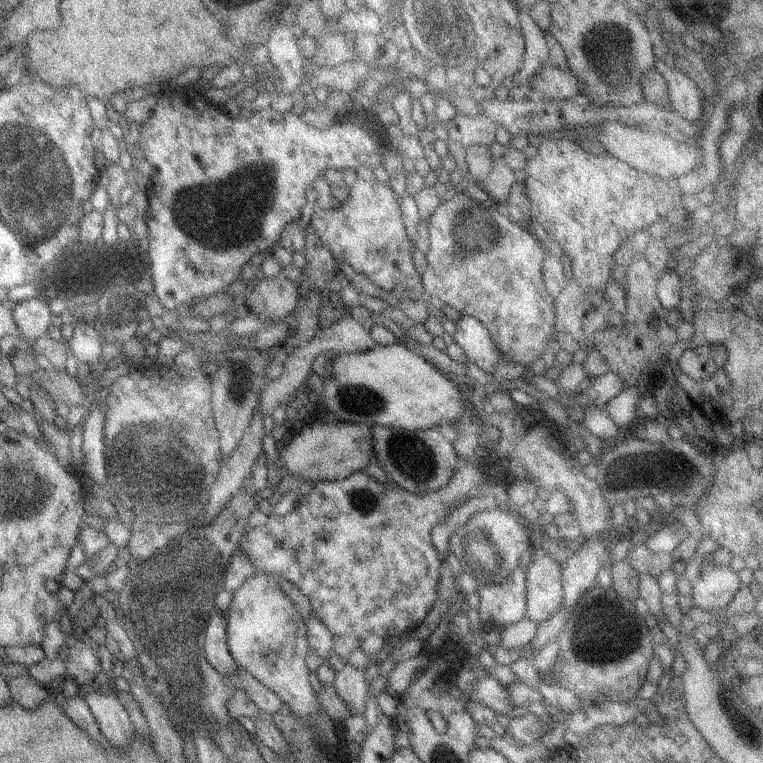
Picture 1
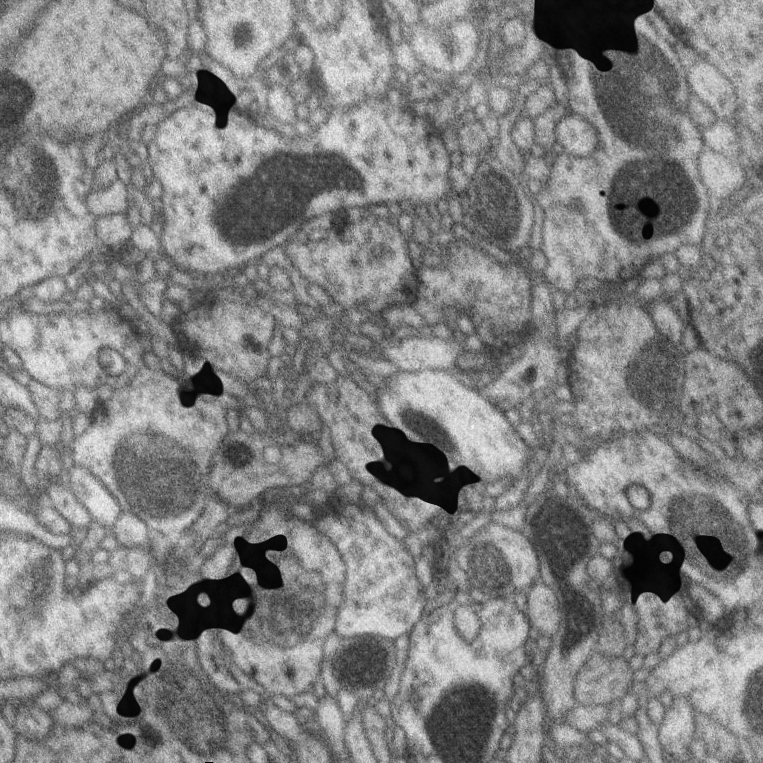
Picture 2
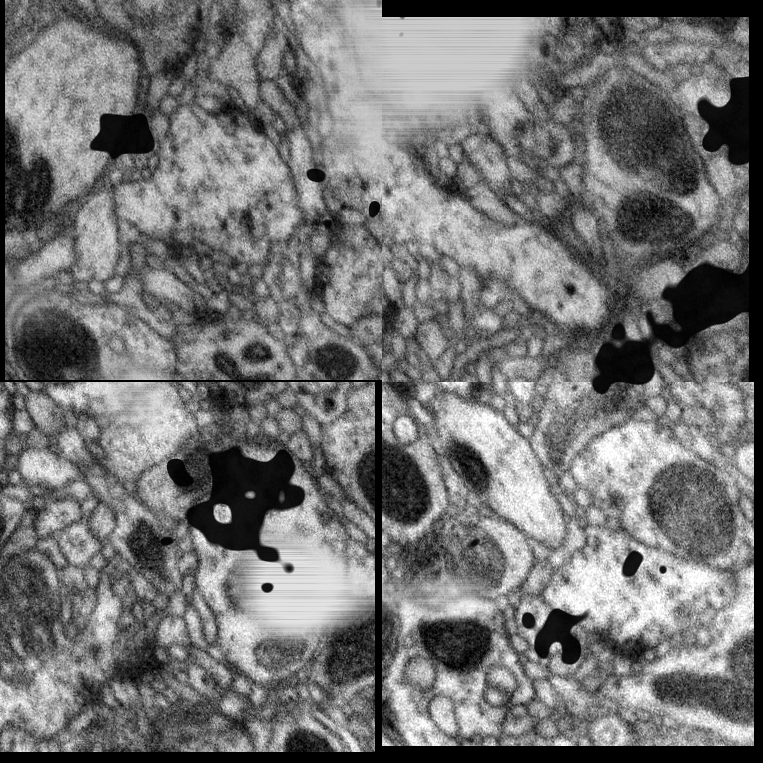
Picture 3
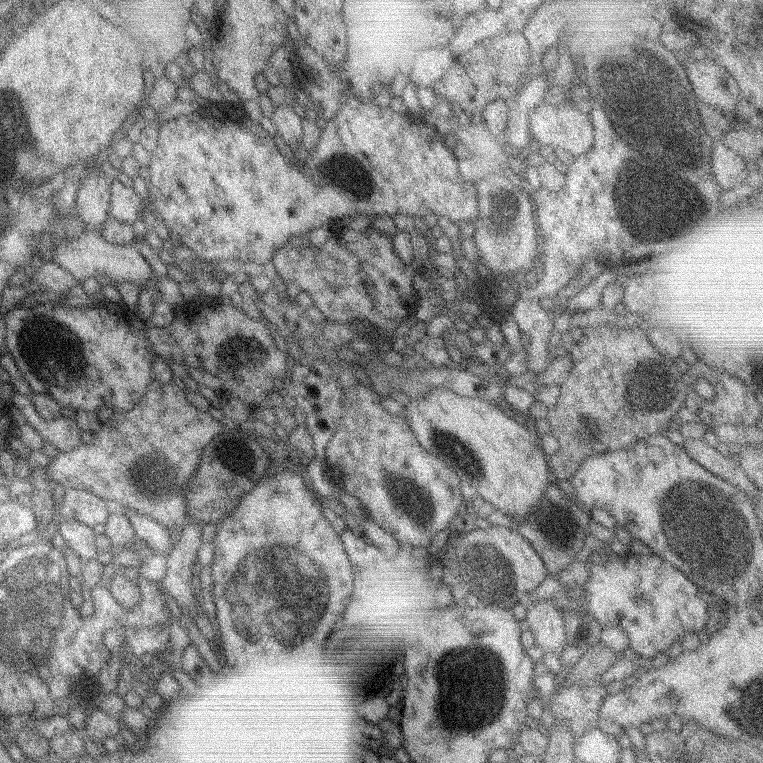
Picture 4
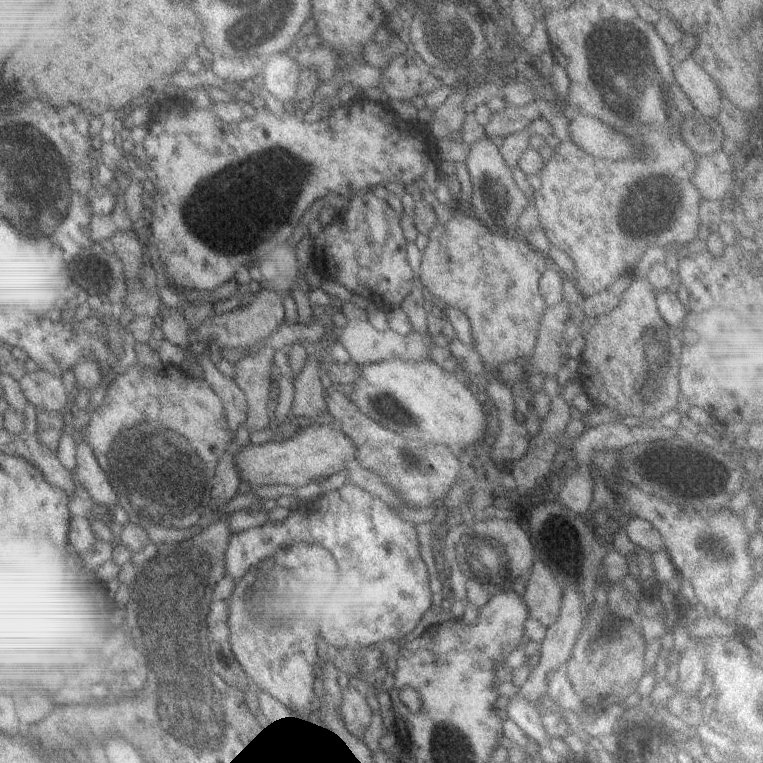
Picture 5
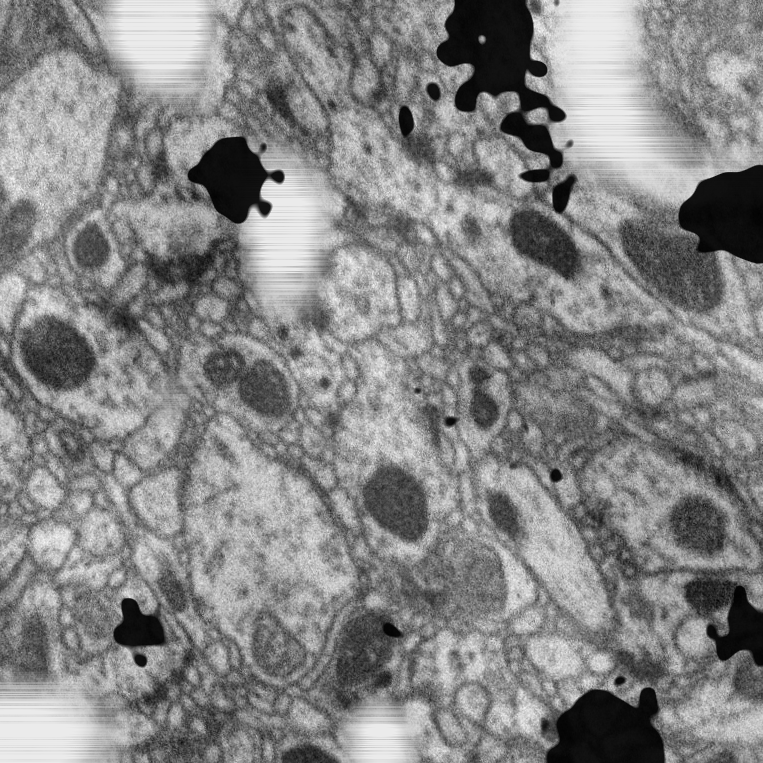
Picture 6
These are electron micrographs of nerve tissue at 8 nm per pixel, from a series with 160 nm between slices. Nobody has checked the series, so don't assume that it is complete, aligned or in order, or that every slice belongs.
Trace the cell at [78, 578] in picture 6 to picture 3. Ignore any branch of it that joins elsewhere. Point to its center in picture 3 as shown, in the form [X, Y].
[77, 546]

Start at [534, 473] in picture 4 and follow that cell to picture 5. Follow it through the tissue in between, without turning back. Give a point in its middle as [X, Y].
[418, 400]

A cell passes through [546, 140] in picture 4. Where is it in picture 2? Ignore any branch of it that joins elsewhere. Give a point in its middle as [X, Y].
[573, 136]

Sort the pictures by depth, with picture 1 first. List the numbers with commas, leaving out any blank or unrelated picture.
1, 5, 2, 4, 3, 6

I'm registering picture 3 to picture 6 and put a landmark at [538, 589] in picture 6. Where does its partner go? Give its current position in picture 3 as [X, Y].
[528, 571]

